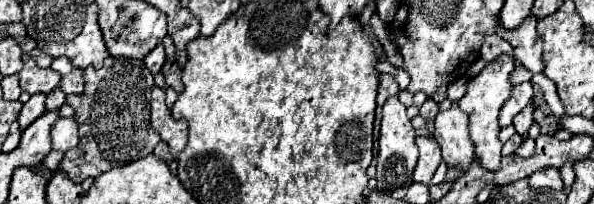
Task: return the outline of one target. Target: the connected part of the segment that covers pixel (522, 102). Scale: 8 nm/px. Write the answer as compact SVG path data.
M532 83L516 85L512 97L508 99L508 103L504 103L504 107L502 107L502 111L500 111L500 117L498 117L500 127L512 125L514 115L520 113L520 111L530 103L530 97L532 97Z

